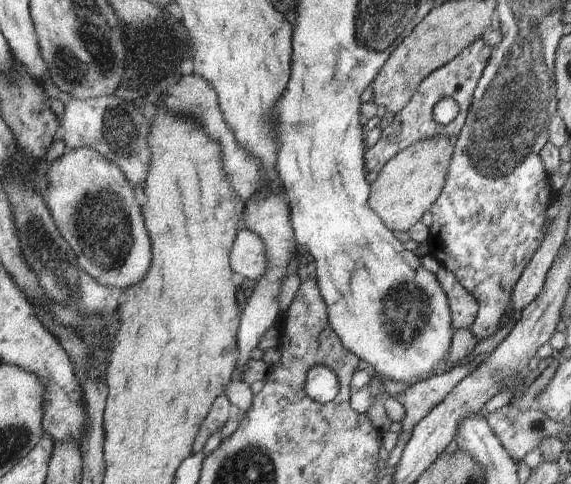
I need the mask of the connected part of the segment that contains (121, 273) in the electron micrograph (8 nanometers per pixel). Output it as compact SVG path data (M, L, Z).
M66 148L62 157L49 163L49 178L47 204L64 239L76 252L79 267L107 288L114 287L126 291L142 282L152 265L152 243L134 189L122 169L95 149Z

